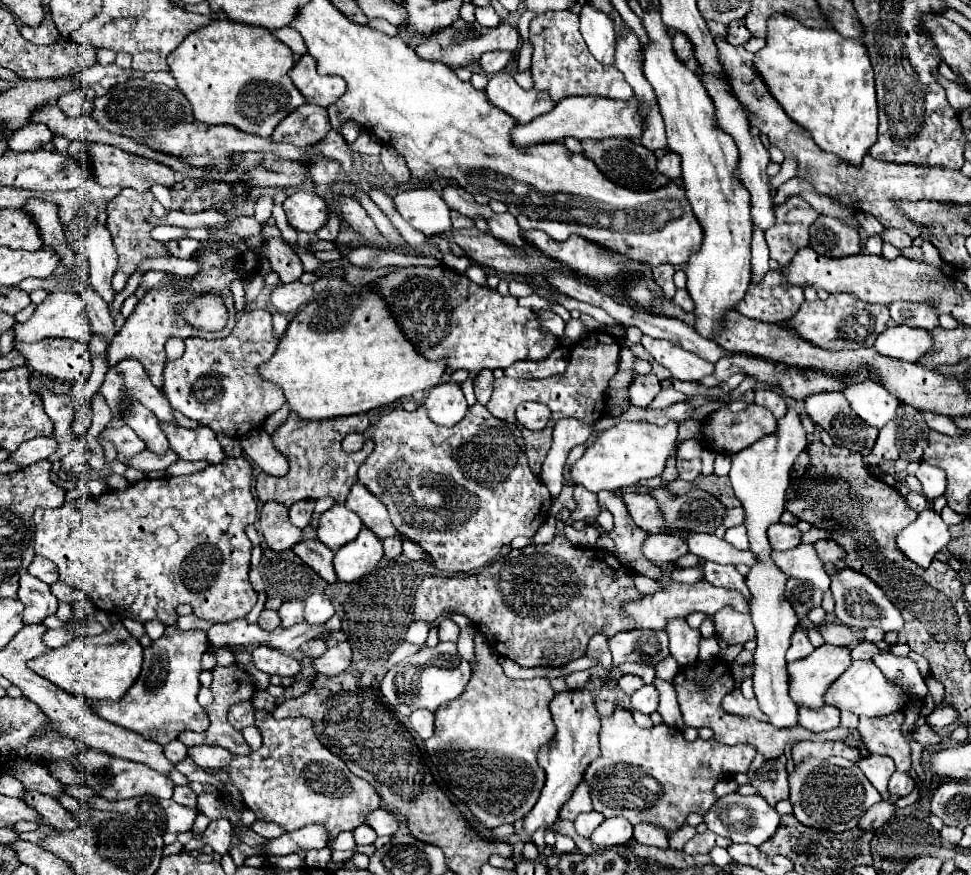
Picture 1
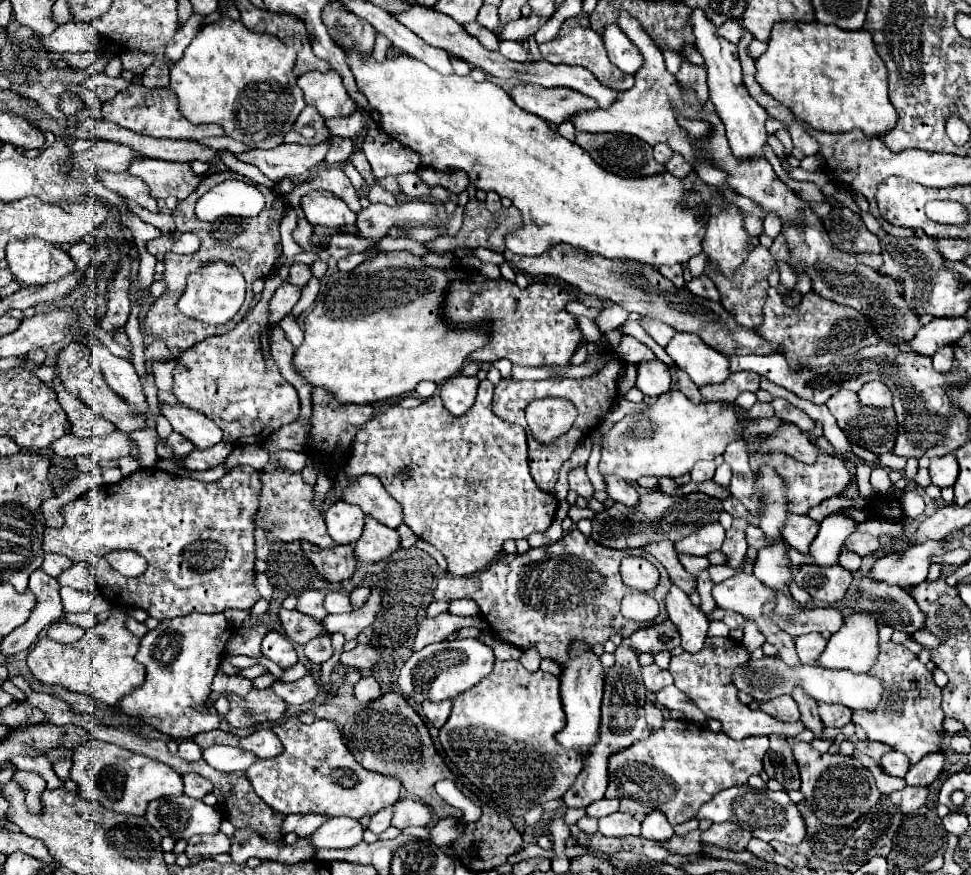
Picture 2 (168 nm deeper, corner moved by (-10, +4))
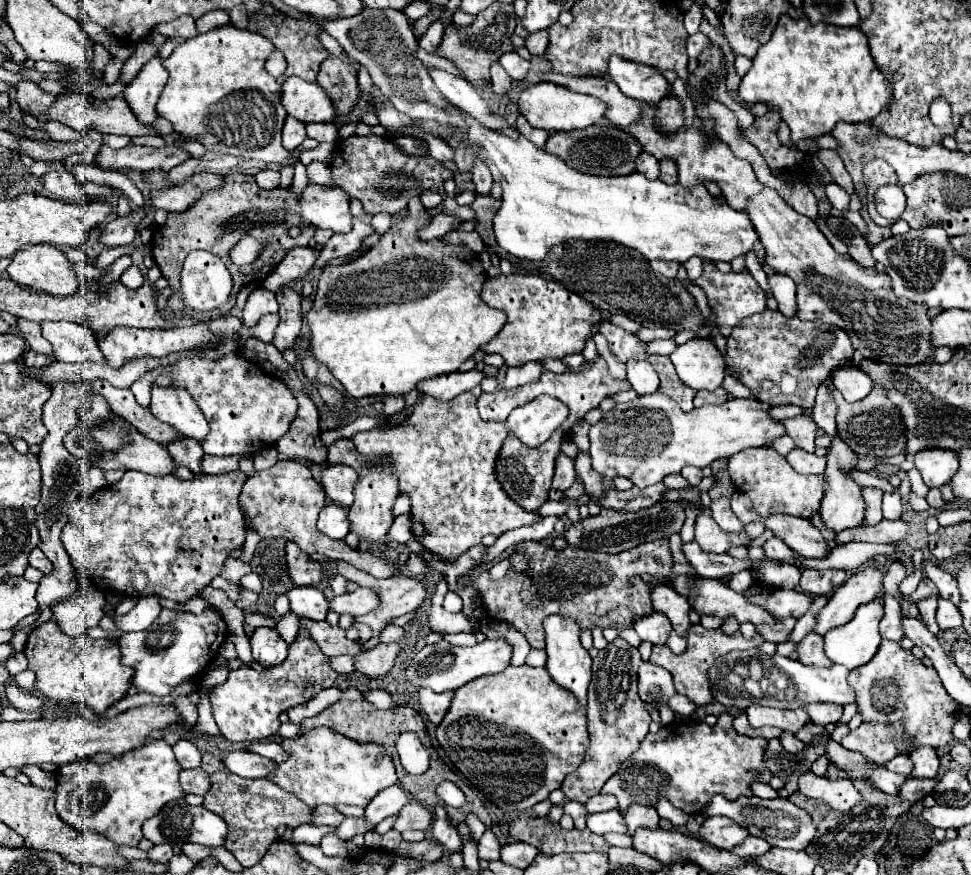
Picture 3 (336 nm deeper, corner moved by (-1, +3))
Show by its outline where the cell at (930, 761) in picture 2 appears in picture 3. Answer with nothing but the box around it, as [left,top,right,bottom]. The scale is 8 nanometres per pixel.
[910,748,940,778]

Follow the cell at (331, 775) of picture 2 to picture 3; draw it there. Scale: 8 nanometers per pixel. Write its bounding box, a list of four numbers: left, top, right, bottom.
[270,726,396,808]

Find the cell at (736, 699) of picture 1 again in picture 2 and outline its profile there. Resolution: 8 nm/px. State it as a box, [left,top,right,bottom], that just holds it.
[749,695,801,721]

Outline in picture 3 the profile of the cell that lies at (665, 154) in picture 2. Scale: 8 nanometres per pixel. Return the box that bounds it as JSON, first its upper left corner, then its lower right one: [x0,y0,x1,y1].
[636,152,660,180]

